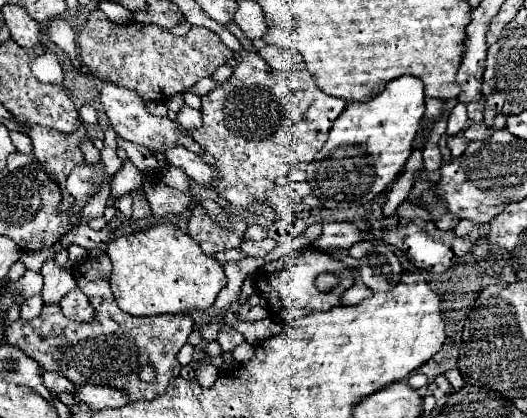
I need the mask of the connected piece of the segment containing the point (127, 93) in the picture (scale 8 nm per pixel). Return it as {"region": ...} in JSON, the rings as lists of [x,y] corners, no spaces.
{"region":[[[102,81],[100,103],[102,103],[104,113],[108,115],[110,125],[112,125],[112,129],[116,131],[116,135],[122,137],[122,139],[126,139],[126,141],[134,141],[134,143],[146,145],[146,147],[150,147],[152,151],[158,151],[158,153],[162,153],[162,145],[164,145],[164,143],[166,143],[166,145],[170,145],[170,143],[183,145],[197,155],[204,153],[204,149],[186,132],[184,133],[182,129],[178,129],[178,125],[176,125],[174,121],[170,121],[168,117],[150,115],[150,113],[146,111],[146,101],[144,101],[138,93],[132,93],[130,89],[118,87],[118,85],[110,83],[110,81]]]}

